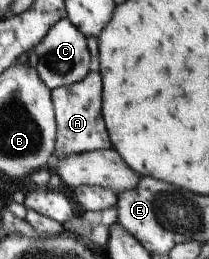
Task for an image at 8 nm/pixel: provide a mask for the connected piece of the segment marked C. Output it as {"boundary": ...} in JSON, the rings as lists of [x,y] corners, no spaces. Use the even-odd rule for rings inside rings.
{"boundary":[[[66,18],[58,21],[57,25],[53,26],[52,30],[49,30],[41,42],[32,49],[32,52],[35,56],[34,65],[37,73],[49,91],[80,82],[92,72],[87,37]]]}

